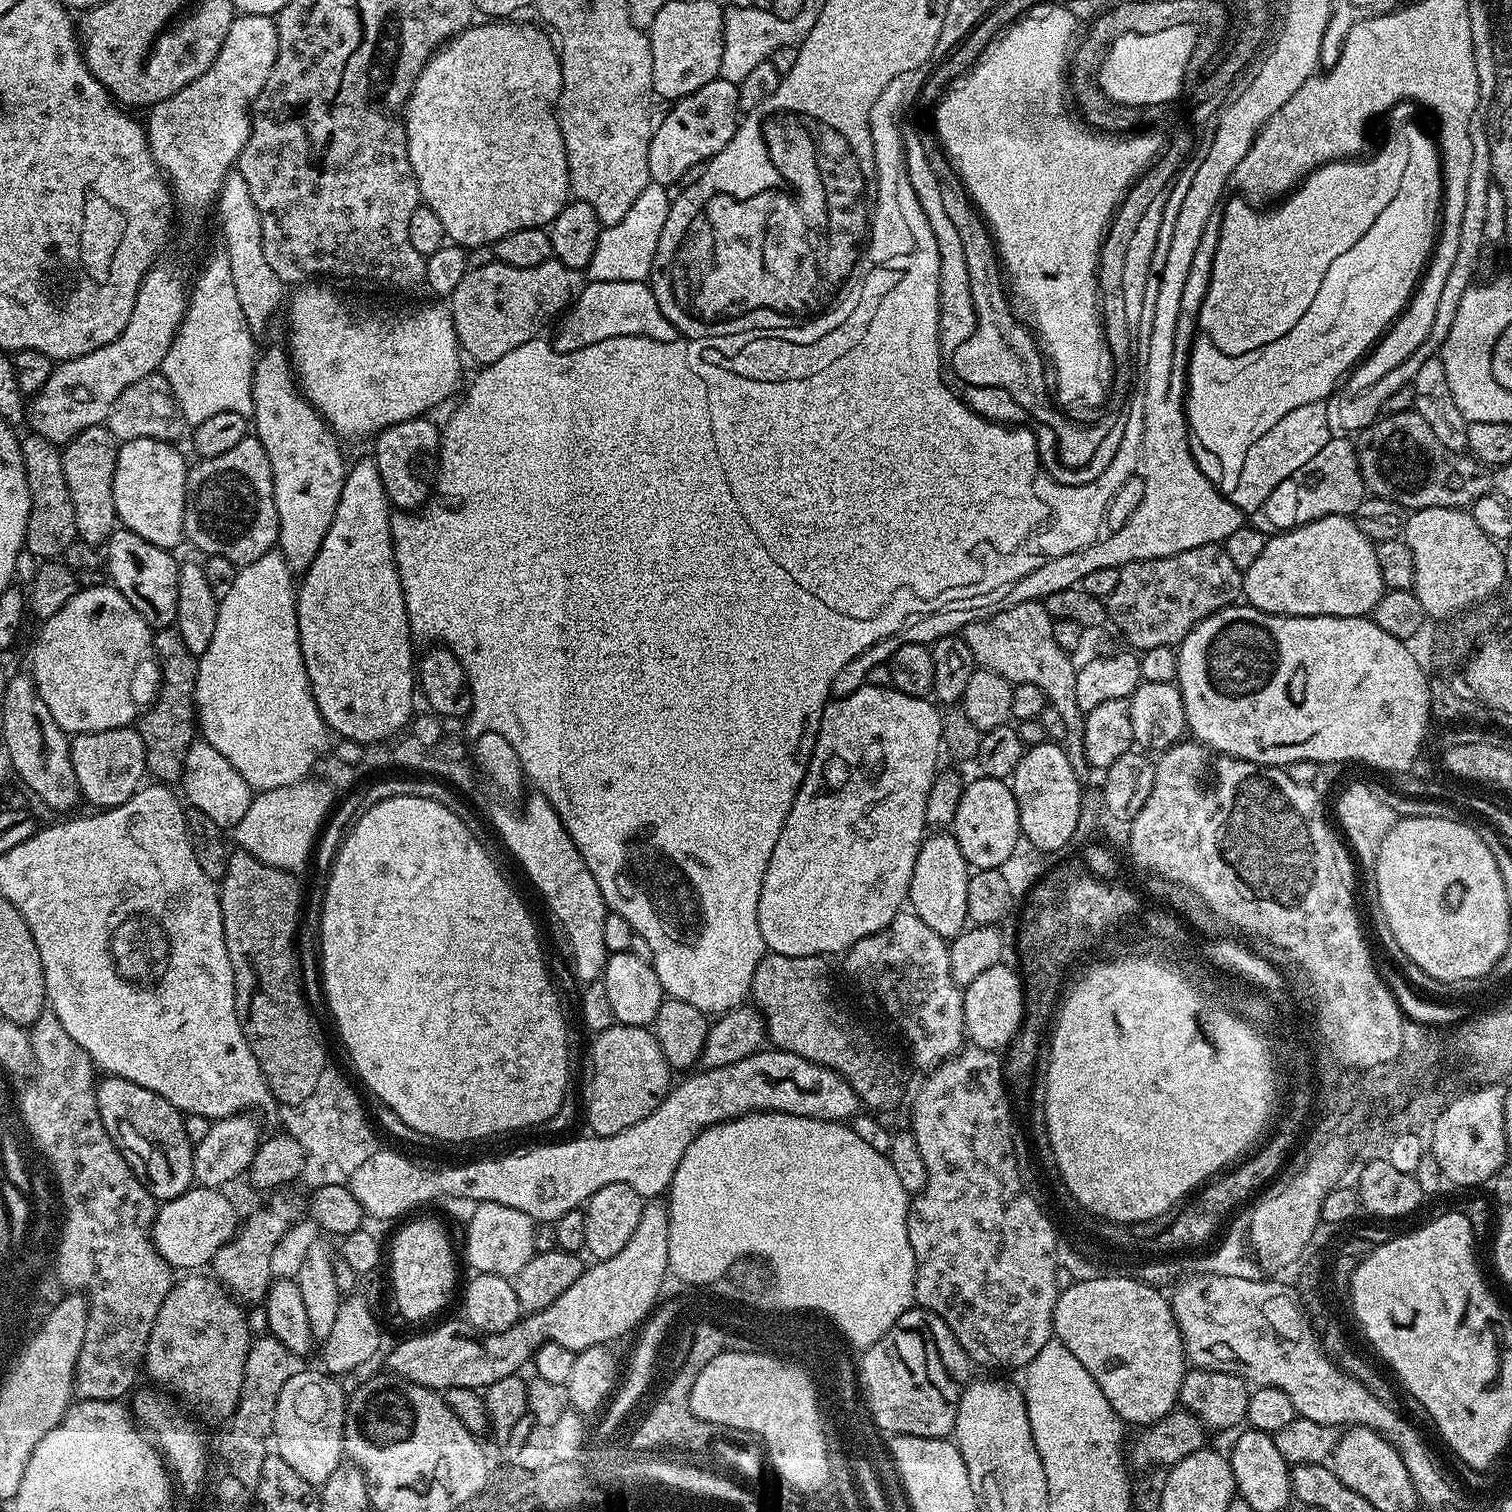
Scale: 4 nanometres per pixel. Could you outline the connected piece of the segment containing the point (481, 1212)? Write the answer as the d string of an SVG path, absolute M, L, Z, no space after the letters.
M498 1202L477 1203L468 1220L468 1233L464 1236L464 1252L473 1273L498 1274L515 1278L518 1270L530 1262L536 1251L537 1221L530 1219L514 1206L502 1206Z

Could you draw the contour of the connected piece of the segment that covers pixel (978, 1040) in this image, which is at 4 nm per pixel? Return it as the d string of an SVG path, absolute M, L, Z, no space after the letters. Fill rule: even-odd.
M1001 962L990 966L983 974L978 974L974 982L970 982L963 989L964 994L964 1030L967 1039L977 1048L984 1048L987 1052L1007 1049L1008 1045L1016 1039L1020 1024L1024 1021L1024 981L1015 967L1008 962Z

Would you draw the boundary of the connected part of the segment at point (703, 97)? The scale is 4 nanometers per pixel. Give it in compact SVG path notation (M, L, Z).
M719 78L706 82L694 94L671 105L664 121L655 125L650 142L650 180L654 184L678 183L695 163L709 161L734 138L740 107L740 89Z

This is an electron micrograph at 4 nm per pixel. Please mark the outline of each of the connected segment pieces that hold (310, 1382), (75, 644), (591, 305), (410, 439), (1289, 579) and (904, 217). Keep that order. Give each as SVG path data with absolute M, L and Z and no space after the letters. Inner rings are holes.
M298 1370L290 1382L282 1386L282 1394L278 1394L272 1427L275 1455L281 1456L286 1466L291 1466L301 1478L306 1478L306 1482L317 1486L323 1486L326 1478L330 1478L345 1459L346 1392L340 1389L340 1383L339 1379L323 1370Z
M107 583L100 584L97 588L80 588L74 594L74 598L70 598L70 602L66 602L66 606L62 606L62 610L58 610L58 614L43 621L39 627L40 633L36 636L36 645L32 648L30 675L36 683L36 689L42 702L46 702L46 710L50 710L50 714L54 714L54 722L58 722L58 726L63 732L79 734L127 728L135 725L156 700L156 691L160 689L160 665L156 662L156 647L152 645L153 629L148 627L148 623L138 614L138 610L134 610L134 606L130 606L130 602L126 602L126 598L118 589Z
M645 281L638 282L588 282L585 288L575 293L570 307L559 317L555 325L556 337L551 337L552 351L570 354L582 350L582 346L594 346L605 338L641 336L654 338L654 342L674 342L678 333L674 322L662 314L658 298Z
M417 418L398 422L375 437L374 459L384 483L384 493L393 509L419 510L428 503L436 483L441 435L441 429L435 428L428 418Z
M1327 516L1300 528L1269 535L1254 566L1243 569L1242 596L1253 608L1272 616L1368 616L1386 591L1378 570L1376 544L1358 530L1352 516Z
M903 79L889 85L887 92L881 96L872 113L873 136L876 137L877 165L880 167L879 211L876 212L875 245L886 244L920 244L920 248L928 248L928 244L936 241L934 230L930 226L928 216L922 210L920 199L916 196L916 184L908 173L908 156L904 153L906 138L896 135L897 128L892 115L899 107L900 100L912 89Z

